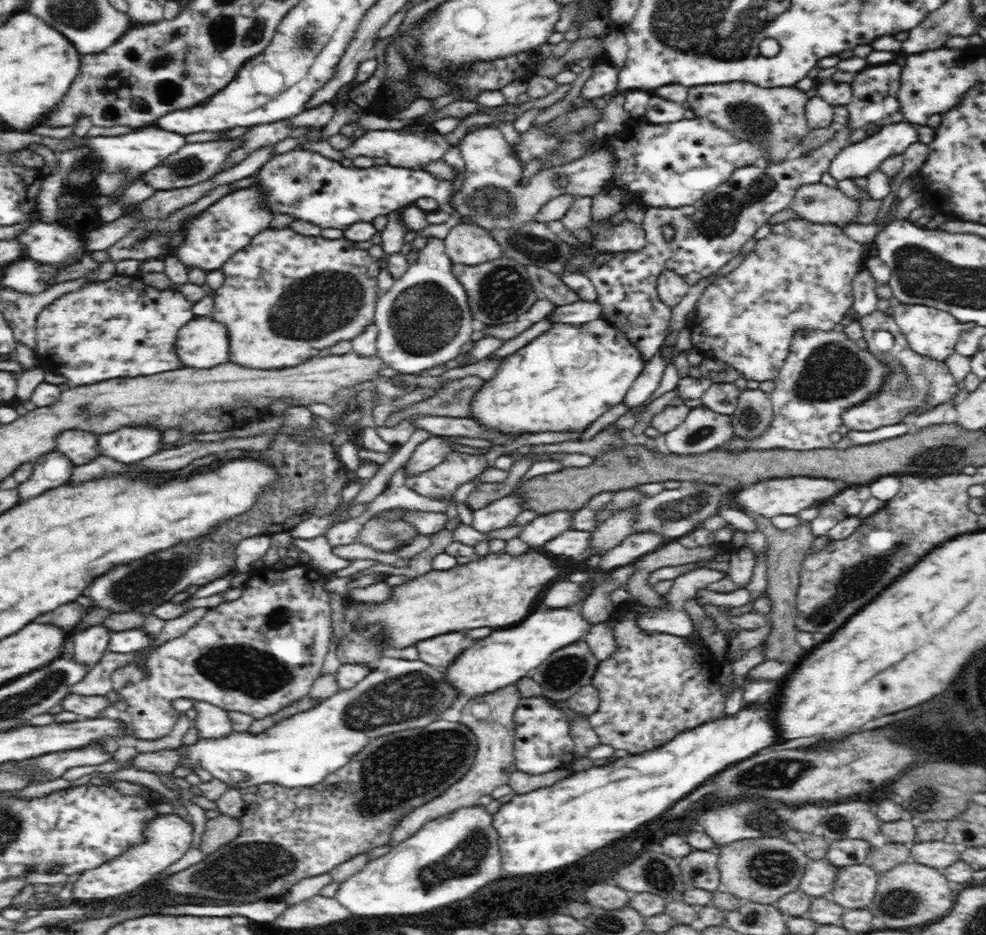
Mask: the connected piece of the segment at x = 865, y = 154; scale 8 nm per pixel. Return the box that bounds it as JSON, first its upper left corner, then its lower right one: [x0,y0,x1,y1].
[828,120,918,181]

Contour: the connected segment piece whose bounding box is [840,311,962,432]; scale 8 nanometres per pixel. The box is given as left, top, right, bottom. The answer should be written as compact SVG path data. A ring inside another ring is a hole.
M876 311L856 321L862 329L862 338L867 344L866 349L884 364L884 367L887 368L887 376L884 376L884 383L880 386L879 392L874 392L870 398L846 408L840 414L842 424L847 426L849 430L868 432L868 430L876 430L882 426L900 424L908 414L920 414L939 404L962 398L958 397L960 394L958 382L944 361L927 359L926 362L920 362L920 356L908 348L908 341L904 340L900 327L890 313L884 314L884 312ZM878 330L886 330L894 337L892 348L886 352L881 352L876 347L874 336Z

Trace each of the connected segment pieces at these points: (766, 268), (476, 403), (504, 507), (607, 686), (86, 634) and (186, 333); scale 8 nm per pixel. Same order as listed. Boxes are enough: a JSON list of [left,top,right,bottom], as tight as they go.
[[690,219,866,382],[466,319,644,437],[470,494,523,534],[587,603,725,754],[73,626,111,665],[175,316,228,368]]

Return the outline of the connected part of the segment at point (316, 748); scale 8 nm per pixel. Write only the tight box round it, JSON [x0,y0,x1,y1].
[176,658,457,791]

